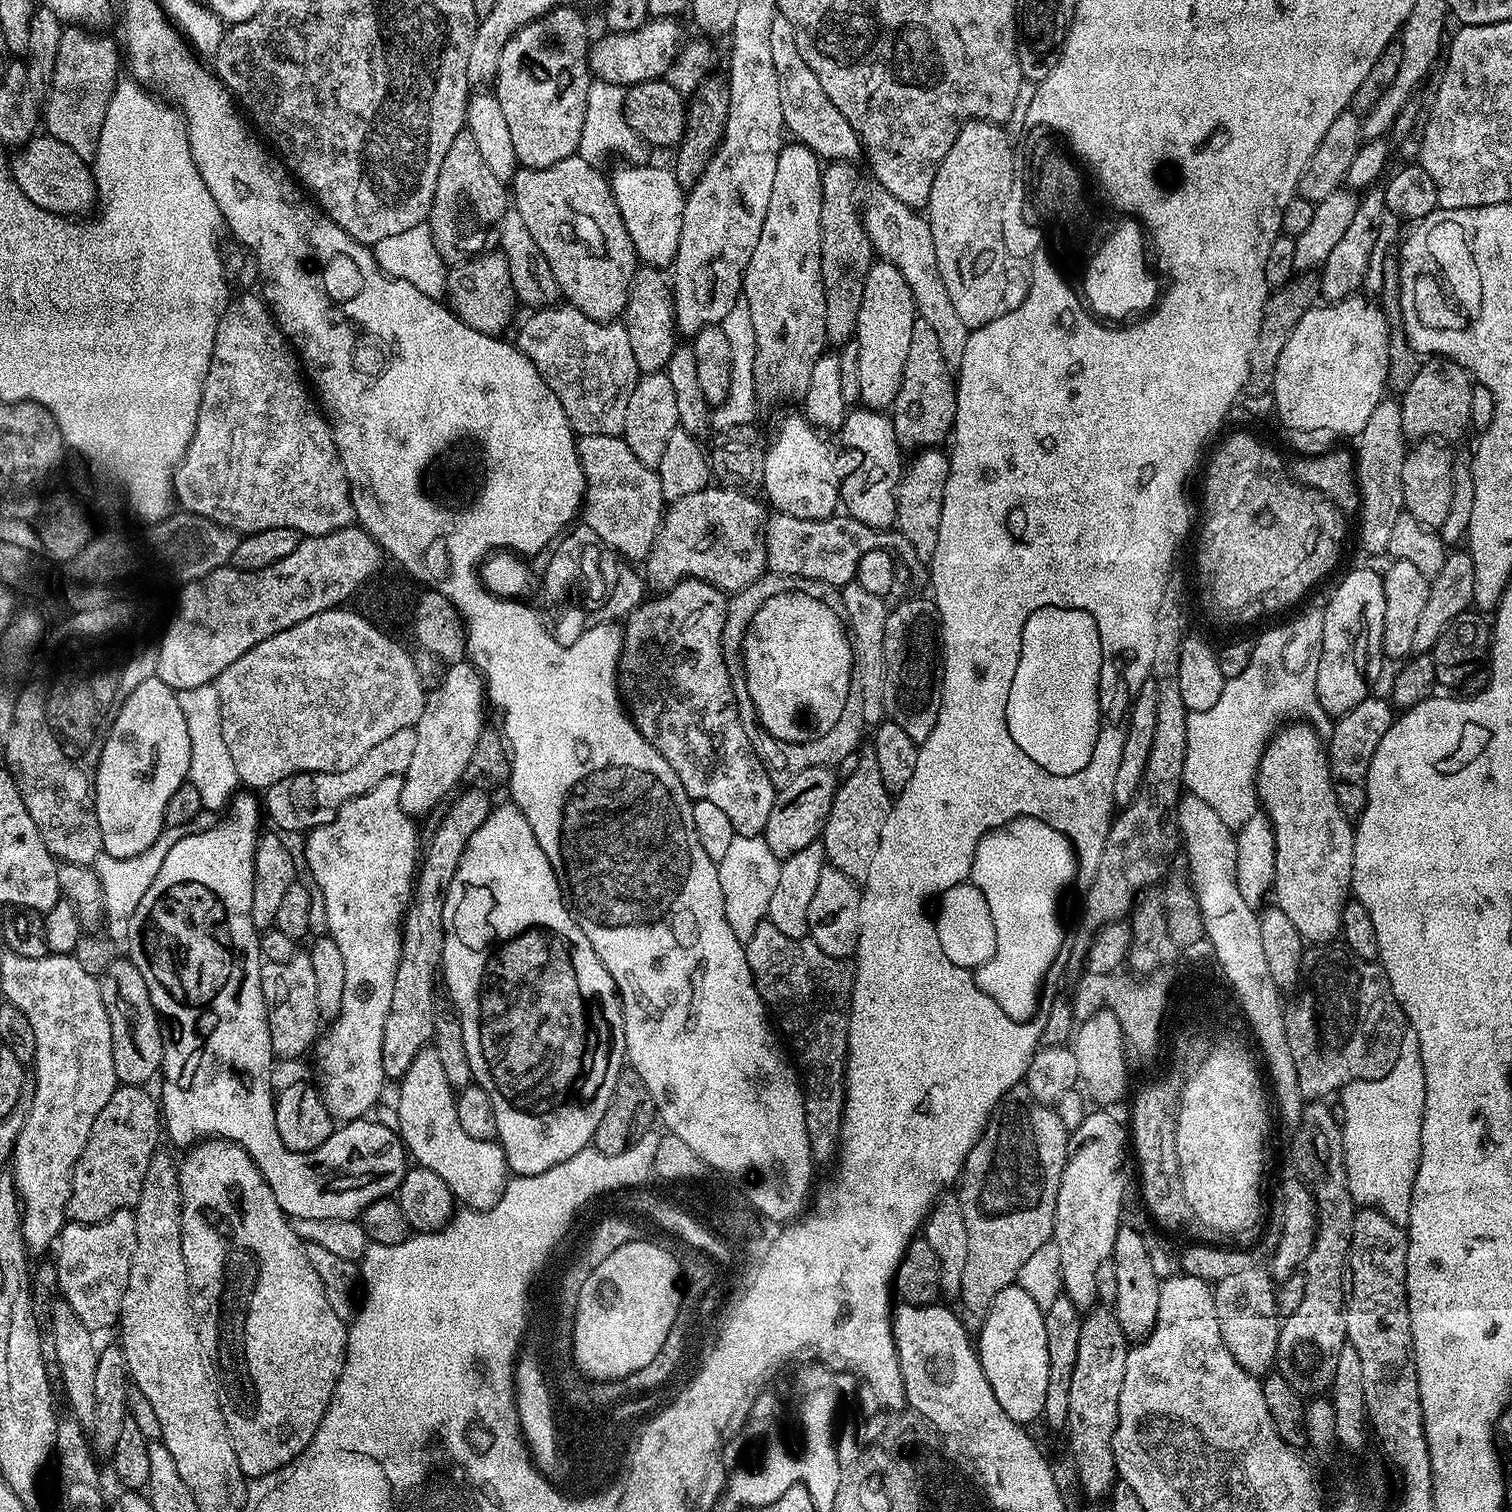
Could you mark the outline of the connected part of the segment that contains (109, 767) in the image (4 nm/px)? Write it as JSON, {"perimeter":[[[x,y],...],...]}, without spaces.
{"perimeter":[[[151,676],[149,680],[142,682],[138,686],[138,690],[134,690],[134,694],[130,694],[130,698],[126,698],[122,710],[118,710],[118,718],[112,720],[112,728],[109,730],[106,742],[102,746],[102,754],[100,755],[98,770],[96,771],[96,813],[98,814],[98,826],[102,834],[103,855],[125,860],[126,858],[134,858],[138,854],[150,850],[150,846],[154,846],[154,842],[160,837],[160,833],[163,832],[166,827],[164,822],[166,802],[170,802],[170,798],[174,794],[174,790],[178,790],[178,786],[186,783],[189,770],[190,733],[186,730],[186,717],[182,715],[179,695],[175,688],[166,686],[166,682],[162,682],[159,676]]]}

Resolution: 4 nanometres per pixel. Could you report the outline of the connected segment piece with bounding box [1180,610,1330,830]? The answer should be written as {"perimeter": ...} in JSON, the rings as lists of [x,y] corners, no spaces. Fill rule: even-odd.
{"perimeter":[[[1308,610],[1304,615],[1292,618],[1289,624],[1280,624],[1269,632],[1261,631],[1255,637],[1260,641],[1260,647],[1252,644],[1250,662],[1246,670],[1242,670],[1238,678],[1225,680],[1222,694],[1218,694],[1218,702],[1214,702],[1210,710],[1188,714],[1180,779],[1183,787],[1191,795],[1203,800],[1210,798],[1212,809],[1220,815],[1227,828],[1240,829],[1248,821],[1250,815],[1248,807],[1254,804],[1256,768],[1260,764],[1260,755],[1264,752],[1266,743],[1264,720],[1270,719],[1271,716],[1288,716],[1284,718],[1300,717],[1316,726],[1329,723],[1330,717],[1327,712],[1320,709],[1320,703],[1316,697],[1316,673],[1322,668],[1319,652],[1322,650],[1323,621],[1323,615],[1319,611]]]}

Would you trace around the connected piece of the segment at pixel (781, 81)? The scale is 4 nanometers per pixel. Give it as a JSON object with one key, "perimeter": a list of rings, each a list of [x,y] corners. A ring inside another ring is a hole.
{"perimeter":[[[777,14],[774,24],[770,26],[770,55],[774,58],[774,70],[778,74],[778,90],[782,98],[782,118],[785,129],[792,132],[797,141],[810,149],[815,156],[824,162],[847,160],[856,162],[861,159],[860,139],[850,122],[842,118],[838,106],[826,98],[826,90],[822,90],[822,82],[814,78],[814,70],[806,66],[802,54],[798,54],[798,46],[794,42],[794,26],[786,22],[786,18]]]}

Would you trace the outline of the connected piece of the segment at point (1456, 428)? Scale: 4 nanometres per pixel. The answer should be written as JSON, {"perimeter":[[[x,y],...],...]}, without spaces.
{"perimeter":[[[1428,358],[1420,364],[1414,382],[1404,389],[1400,400],[1402,410],[1402,430],[1408,438],[1444,438],[1440,436],[1460,436],[1470,424],[1470,394],[1473,379],[1461,364],[1454,363],[1451,358]]]}

